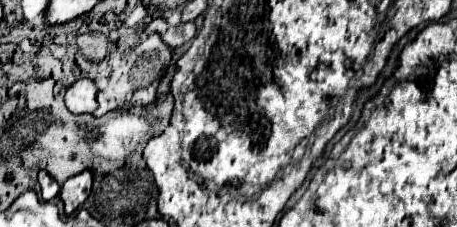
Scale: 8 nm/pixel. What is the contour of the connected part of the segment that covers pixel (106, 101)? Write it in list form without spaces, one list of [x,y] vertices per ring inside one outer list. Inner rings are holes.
[[[148,35],[140,45],[136,45],[128,55],[122,55],[120,65],[116,65],[110,73],[110,81],[106,89],[98,91],[96,101],[98,107],[92,113],[94,117],[102,117],[108,111],[116,109],[130,109],[130,107],[144,107],[156,99],[156,87],[164,75],[164,69],[172,63],[172,49],[164,45],[160,35]]]

